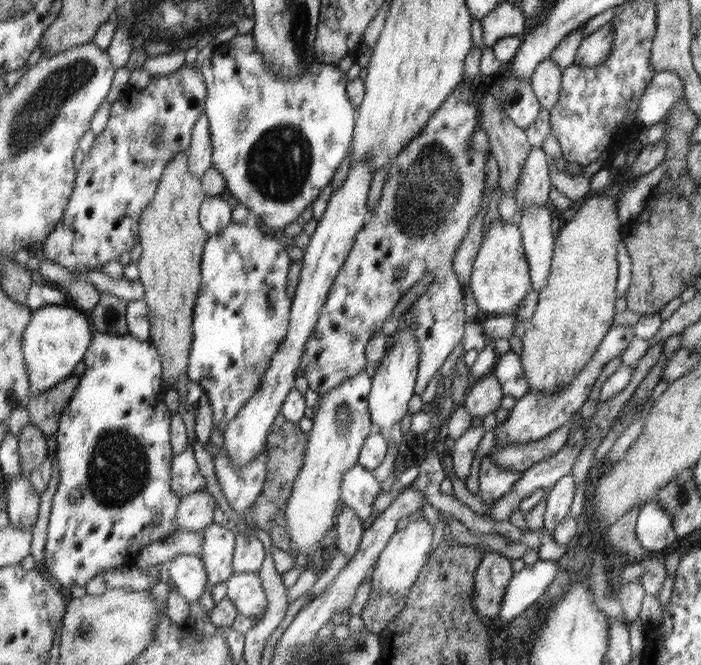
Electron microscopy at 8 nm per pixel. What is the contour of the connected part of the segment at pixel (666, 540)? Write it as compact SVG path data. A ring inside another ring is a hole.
M656 500L642 504L639 511L634 522L634 533L642 547L648 551L657 551L676 543L679 538L672 518Z

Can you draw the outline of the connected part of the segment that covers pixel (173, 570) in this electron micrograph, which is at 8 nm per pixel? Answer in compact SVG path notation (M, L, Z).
M179 554L166 565L169 578L188 604L198 602L208 585L204 562L195 554Z

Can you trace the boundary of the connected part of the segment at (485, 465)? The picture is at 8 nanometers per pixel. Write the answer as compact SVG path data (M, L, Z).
M484 456L480 464L480 488L478 490L478 498L484 500L485 503L493 503L500 499L502 495L512 491L515 484L521 478L520 472L509 472L501 467L496 467L494 462L487 456Z

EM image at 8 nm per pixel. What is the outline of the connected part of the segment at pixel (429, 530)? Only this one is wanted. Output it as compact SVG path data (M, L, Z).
M426 519L409 521L406 528L397 530L392 535L376 561L370 592L390 591L392 595L407 595L410 592L416 579L419 578L420 571L426 566L427 560L431 556L433 525L435 524Z

